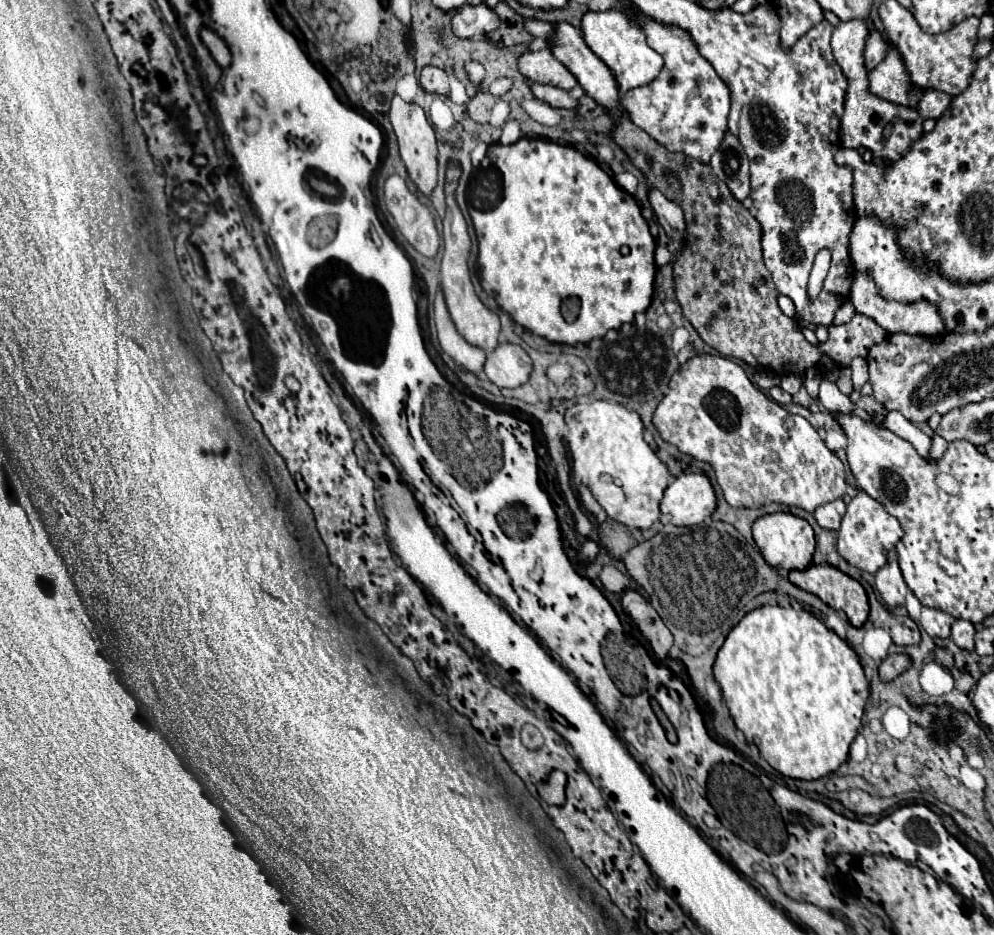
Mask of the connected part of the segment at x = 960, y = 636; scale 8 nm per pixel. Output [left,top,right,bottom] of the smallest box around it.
[951,619,975,651]

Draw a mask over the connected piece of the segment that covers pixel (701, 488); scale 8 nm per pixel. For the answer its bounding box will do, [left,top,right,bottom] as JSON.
[661,473,715,527]

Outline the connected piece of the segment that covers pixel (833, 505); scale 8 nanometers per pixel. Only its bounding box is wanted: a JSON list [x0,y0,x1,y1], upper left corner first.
[813,499,847,531]

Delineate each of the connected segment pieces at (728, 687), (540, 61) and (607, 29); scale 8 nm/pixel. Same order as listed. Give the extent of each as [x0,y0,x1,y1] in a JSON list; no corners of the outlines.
[[713,605,869,781],[519,47,577,89],[581,9,663,93]]

